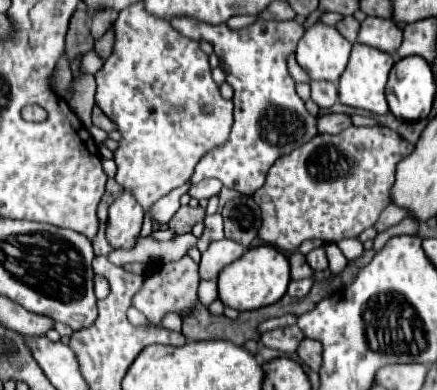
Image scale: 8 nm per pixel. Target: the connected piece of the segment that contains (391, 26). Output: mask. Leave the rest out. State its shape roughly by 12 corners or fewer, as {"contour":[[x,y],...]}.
{"contour":[[368,16],[356,42],[392,54],[402,30],[390,18]]}

